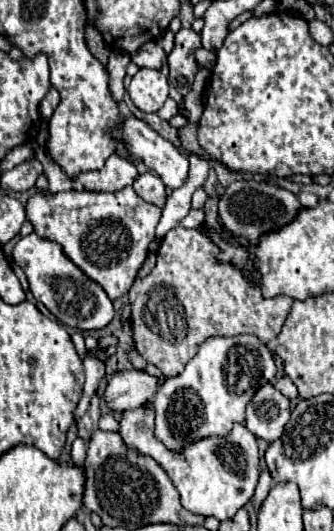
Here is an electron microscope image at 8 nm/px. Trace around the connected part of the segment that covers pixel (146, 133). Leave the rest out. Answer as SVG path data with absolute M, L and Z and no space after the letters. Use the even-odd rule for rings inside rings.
M134 117L126 119L114 131L114 137L126 141L130 153L154 169L168 189L178 189L184 185L188 177L188 157L144 121Z

